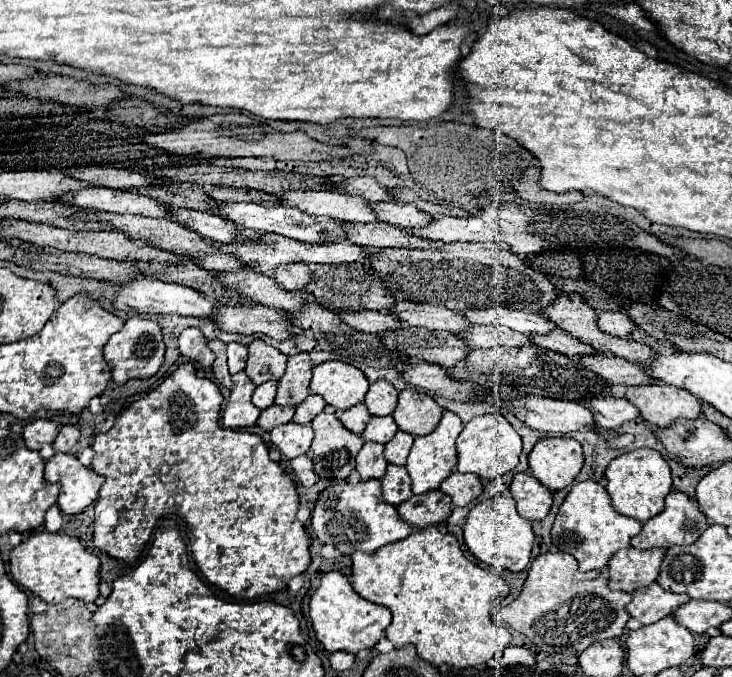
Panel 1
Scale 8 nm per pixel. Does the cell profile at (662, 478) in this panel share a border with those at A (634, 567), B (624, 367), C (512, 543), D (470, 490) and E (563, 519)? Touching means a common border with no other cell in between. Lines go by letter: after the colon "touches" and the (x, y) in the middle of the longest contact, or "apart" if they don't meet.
A: apart
B: apart
C: apart
D: apart
E: touches (617, 510)

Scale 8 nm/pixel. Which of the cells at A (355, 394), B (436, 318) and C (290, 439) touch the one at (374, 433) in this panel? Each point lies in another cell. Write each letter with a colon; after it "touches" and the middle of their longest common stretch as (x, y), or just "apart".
A: apart
B: apart
C: apart

